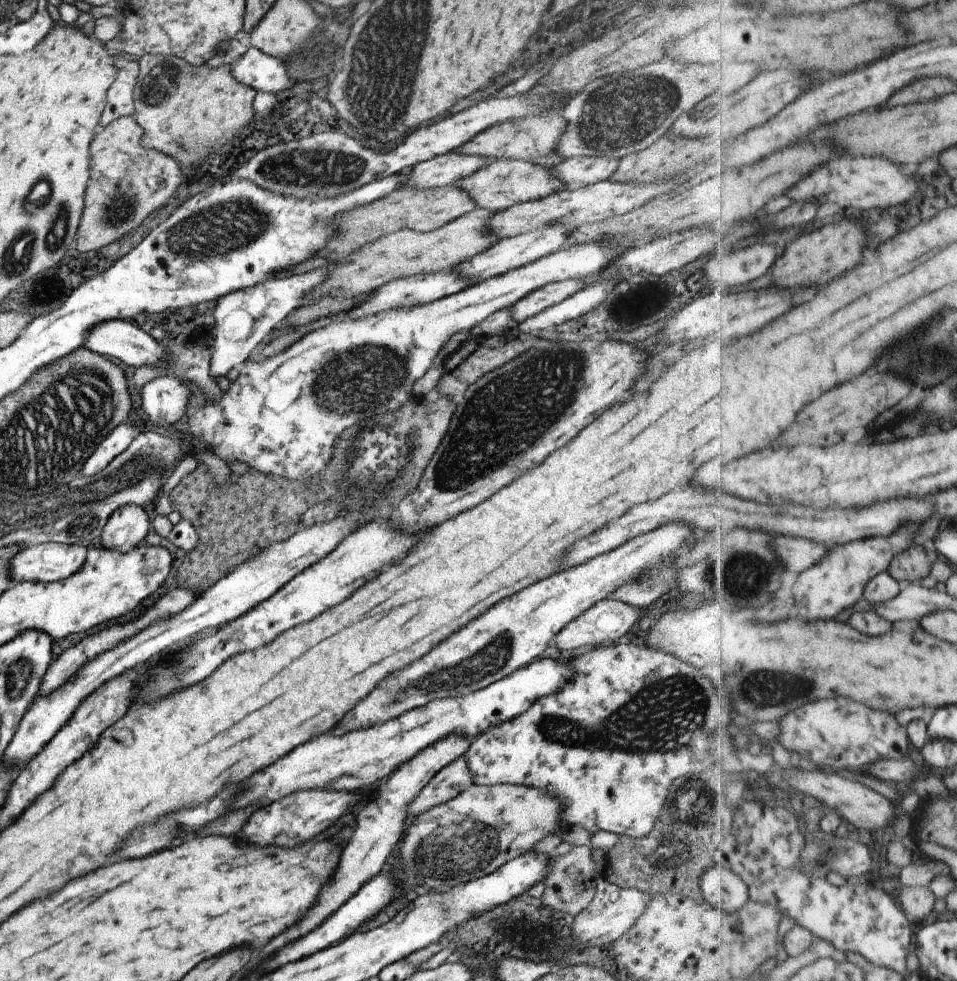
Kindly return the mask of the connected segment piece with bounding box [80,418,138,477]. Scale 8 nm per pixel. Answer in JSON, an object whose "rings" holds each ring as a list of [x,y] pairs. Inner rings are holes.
{"rings":[[[134,418],[132,424],[125,424],[125,422],[119,424],[114,432],[96,448],[96,452],[84,463],[80,475],[84,477],[94,476],[103,468],[106,468],[113,458],[122,454],[138,436],[138,430],[134,428],[138,426],[138,420]]]}

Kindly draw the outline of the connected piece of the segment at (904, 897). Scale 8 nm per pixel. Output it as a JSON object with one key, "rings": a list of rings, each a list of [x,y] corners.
{"rings":[[[903,886],[900,898],[903,909],[913,922],[923,924],[934,918],[938,900],[929,887]]]}

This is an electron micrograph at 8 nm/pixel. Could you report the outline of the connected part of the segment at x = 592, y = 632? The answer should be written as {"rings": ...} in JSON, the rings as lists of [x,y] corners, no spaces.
{"rings":[[[606,598],[593,604],[586,612],[571,620],[553,636],[552,644],[560,650],[576,650],[582,646],[615,645],[630,631],[636,631],[638,622],[647,611],[638,610],[626,603]]]}

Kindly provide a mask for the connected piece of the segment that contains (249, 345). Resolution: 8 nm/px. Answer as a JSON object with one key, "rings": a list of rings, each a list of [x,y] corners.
{"rings":[[[332,262],[300,275],[291,275],[282,279],[266,279],[257,285],[238,289],[221,296],[213,312],[215,325],[210,328],[213,337],[213,353],[208,374],[215,381],[224,378],[232,368],[239,368],[248,360],[250,352],[270,333],[284,322],[285,318],[297,310],[303,296],[317,287],[327,272],[341,262]]]}

